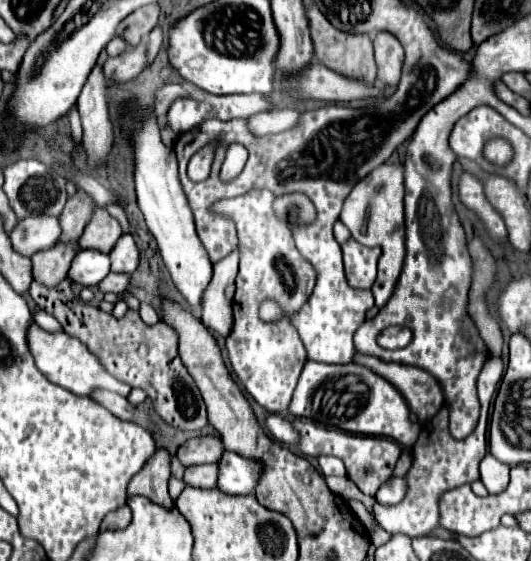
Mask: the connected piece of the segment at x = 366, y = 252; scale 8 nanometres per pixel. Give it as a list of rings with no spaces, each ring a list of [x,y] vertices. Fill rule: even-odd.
[[[352,237],[341,249],[348,284],[355,289],[371,289],[377,275],[379,249],[359,245]]]

